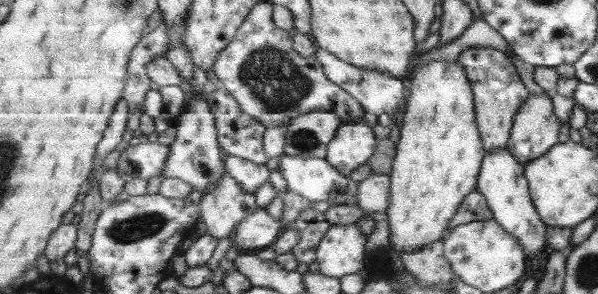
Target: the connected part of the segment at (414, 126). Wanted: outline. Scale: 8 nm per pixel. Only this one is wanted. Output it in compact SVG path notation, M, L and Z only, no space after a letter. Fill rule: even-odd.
M458 58L453 61L449 59L439 59L437 61L431 61L426 65L419 65L415 67L413 76L408 81L410 85L411 94L404 107L404 119L403 128L401 130L401 138L398 143L398 154L394 164L393 174L391 174L392 186L391 186L391 209L387 212L389 215L389 221L391 225L391 242L393 250L398 255L406 254L406 252L416 252L423 246L434 244L435 242L443 242L445 234L448 233L448 226L457 217L458 211L461 206L464 205L465 199L478 190L480 174L484 160L488 156L488 151L484 145L484 138L481 134L479 126L479 118L477 114L477 105L475 98L475 89L473 89L473 82L469 79L469 73L467 73L467 67L463 63L457 61Z

